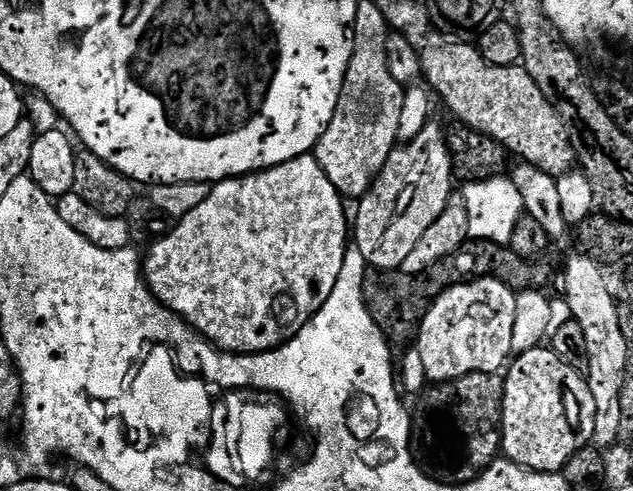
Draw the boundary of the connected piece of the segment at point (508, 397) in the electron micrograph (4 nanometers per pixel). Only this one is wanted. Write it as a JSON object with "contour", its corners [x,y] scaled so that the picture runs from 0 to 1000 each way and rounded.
{"contour":[[[852,707],[848,711],[836,711],[831,719],[817,721],[804,737],[803,754],[798,762],[799,794],[796,796],[796,821],[793,823],[793,912],[798,937],[812,939],[826,955],[844,955],[850,963],[886,963],[888,953],[897,943],[897,935],[904,935],[904,927],[910,927],[910,919],[916,919],[924,906],[934,904],[938,896],[938,872],[942,870],[942,819],[935,815],[935,796],[929,788],[924,766],[912,760],[904,747],[897,747],[897,739],[891,739],[867,707]]]}

